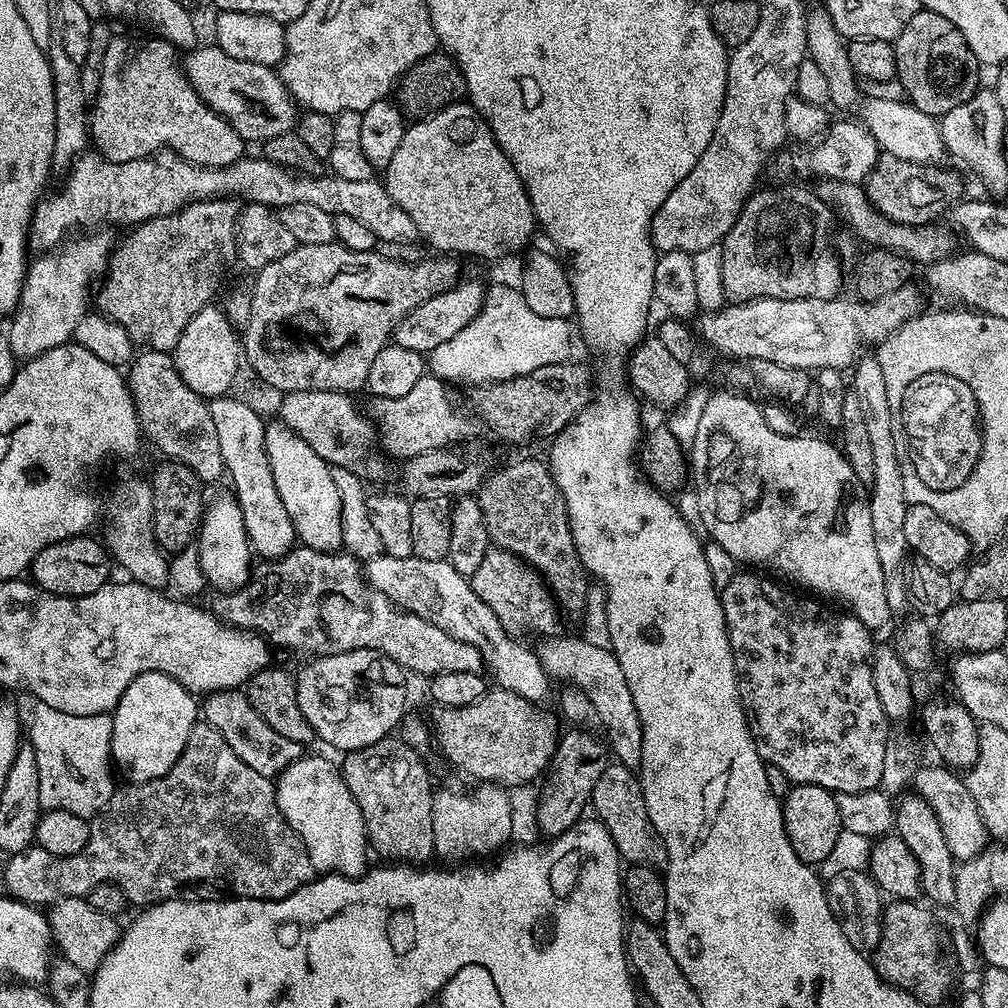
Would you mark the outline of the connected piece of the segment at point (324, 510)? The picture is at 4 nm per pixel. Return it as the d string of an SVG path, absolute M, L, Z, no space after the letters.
M283 422L275 423L269 423L264 430L266 458L278 498L282 498L286 514L290 514L290 522L294 522L297 541L310 550L341 551L344 547L342 499L334 484L332 465L318 458L318 454L314 454L314 450L310 450L310 446L306 446L306 442L302 442L302 438L298 438L298 434L291 432Z

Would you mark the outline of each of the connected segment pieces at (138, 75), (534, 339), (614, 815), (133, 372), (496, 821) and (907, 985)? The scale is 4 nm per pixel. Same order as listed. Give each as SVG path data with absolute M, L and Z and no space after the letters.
M116 34L113 35L110 46L106 46L106 54L102 58L102 70L100 71L100 89L96 97L94 97L94 103L90 108L90 140L94 145L95 151L108 160L113 160L119 164L130 162L131 160L143 160L144 157L151 156L152 153L161 150L177 152L183 160L189 160L192 164L197 164L203 168L225 168L230 166L235 160L241 159L245 155L245 140L232 129L228 120L223 120L218 113L210 110L210 106L206 106L206 102L202 102L202 98L198 98L194 86L190 86L190 82L184 76L178 49L170 42L159 38L144 39L148 40L139 40L136 36L120 36L120 34Z
M496 284L493 288L489 287L487 289L486 295L484 297L484 305L482 310L474 319L470 322L470 326L466 326L462 330L458 330L458 334L454 334L454 338L450 338L450 342L442 342L442 346L438 346L433 352L427 353L426 356L426 368L429 373L433 376L437 376L442 381L453 382L452 380L473 380L471 383L473 385L479 386L482 384L487 384L489 382L499 382L502 380L512 380L516 376L525 376L530 374L534 370L538 370L542 366L550 366L551 364L563 364L569 359L568 356L572 352L572 332L574 336L574 328L567 324L566 321L560 317L560 314L552 314L556 316L548 316L544 312L536 312L532 309L532 305L526 302L523 291L519 287L511 288L508 284Z
M610 762L606 770L602 770L602 778L592 791L591 807L596 807L595 819L600 820L610 830L621 857L629 865L649 864L651 868L660 870L668 863L666 846L662 838L654 830L654 822L650 822L650 814L646 814L646 802L640 789L637 773L619 762Z
M144 350L133 359L130 367L126 372L128 389L136 403L136 413L142 425L143 435L161 452L161 457L169 460L176 460L184 464L201 482L216 480L219 476L225 475L222 454L218 446L218 430L214 430L214 418L210 418L210 410L206 403L205 397L194 394L186 382L182 382L182 374L178 374L175 359L166 352L154 352Z
M480 782L472 787L476 788L437 787L433 791L435 855L444 859L441 861L468 862L473 858L488 858L484 856L491 852L499 853L512 836L512 800L508 797L509 789L491 782Z
M892 900L884 910L884 933L878 942L874 953L876 973L881 976L887 984L895 988L901 988L906 994L913 996L918 1002L925 1006L940 1004L948 996L952 988L952 968L944 964L944 956L940 953L940 928L936 920L923 908L923 903L911 900Z

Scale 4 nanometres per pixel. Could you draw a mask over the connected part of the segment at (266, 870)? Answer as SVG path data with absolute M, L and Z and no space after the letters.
M198 722L194 726L194 730L190 730L190 738L186 742L186 746L182 750L178 762L174 762L174 766L165 776L154 778L145 784L125 783L123 787L117 787L113 791L110 802L106 802L103 810L91 817L88 825L90 838L86 842L86 846L78 854L74 854L73 856L55 856L54 854L50 854L50 850L42 850L35 846L29 846L20 852L11 853L7 857L8 865L4 868L3 891L11 896L12 899L20 900L24 904L51 906L62 898L70 898L71 896L87 897L88 892L94 890L94 886L98 886L99 884L117 884L126 894L129 905L135 906L135 904L140 904L139 906L147 906L158 904L161 900L173 899L179 893L176 891L183 884L188 883L224 883L229 884L236 891L233 893L240 898L281 900L290 894L294 894L294 890L298 890L303 884L308 884L314 879L314 869L304 849L304 843L300 841L294 829L284 821L282 814L278 810L275 783L269 777L258 774L258 770L250 770L250 766L246 766L246 762L242 762L242 758L238 758L238 754L234 754L234 750L230 750L230 746L226 746L226 738L222 738L222 734L218 734L218 730L214 730L214 726L210 726L207 722Z

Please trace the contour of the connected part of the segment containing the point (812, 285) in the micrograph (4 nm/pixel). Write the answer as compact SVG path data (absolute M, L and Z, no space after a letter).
M770 188L766 192L759 192L749 196L739 218L722 241L722 286L725 297L732 302L762 298L837 299L841 295L840 260L832 253L832 244L828 241L828 223L833 216L829 205L808 188Z

